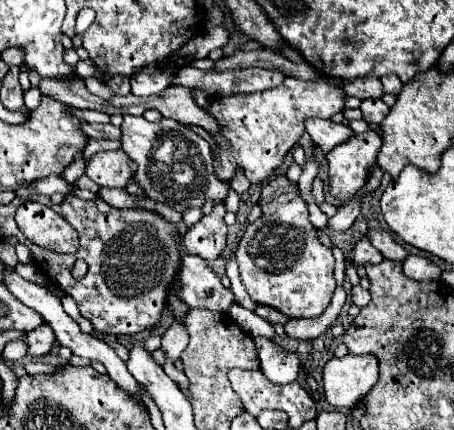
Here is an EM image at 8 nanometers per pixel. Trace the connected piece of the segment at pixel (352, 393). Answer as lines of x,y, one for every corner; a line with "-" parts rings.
374,355
332,357
324,367
324,397
342,411
352,409
378,381
378,359

